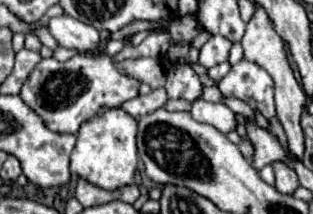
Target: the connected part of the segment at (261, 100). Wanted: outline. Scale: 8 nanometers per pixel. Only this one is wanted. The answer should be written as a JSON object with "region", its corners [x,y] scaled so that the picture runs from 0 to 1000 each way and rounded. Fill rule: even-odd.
{"region":[[[792,276],[754,294],[696,388],[696,416],[709,453],[754,453],[792,481],[805,509],[843,537],[850,565],[882,547],[869,360],[837,313],[818,313],[818,294],[792,294]]]}

